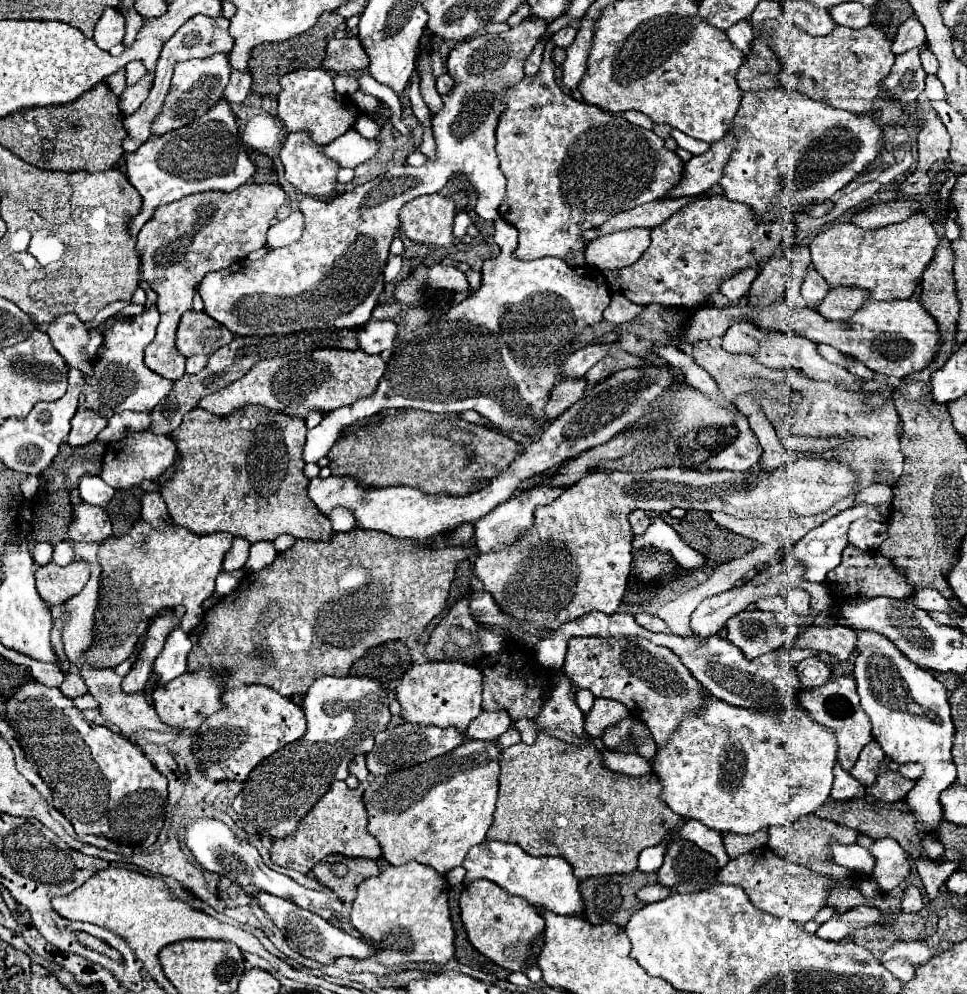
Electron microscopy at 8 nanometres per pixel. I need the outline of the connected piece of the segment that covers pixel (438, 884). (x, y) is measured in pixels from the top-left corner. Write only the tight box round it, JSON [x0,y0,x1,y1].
[349,862,455,966]

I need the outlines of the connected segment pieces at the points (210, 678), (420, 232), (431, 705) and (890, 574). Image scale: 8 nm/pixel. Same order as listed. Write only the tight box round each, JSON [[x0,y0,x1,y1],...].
[[153,670,223,730],[401,194,455,248],[395,662,483,730],[823,544,911,610]]

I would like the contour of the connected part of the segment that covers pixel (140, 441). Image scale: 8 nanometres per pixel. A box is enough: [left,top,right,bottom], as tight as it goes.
[99,430,177,490]

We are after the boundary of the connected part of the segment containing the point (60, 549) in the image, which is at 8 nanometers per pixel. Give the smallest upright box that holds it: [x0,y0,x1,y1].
[53,542,73,566]

